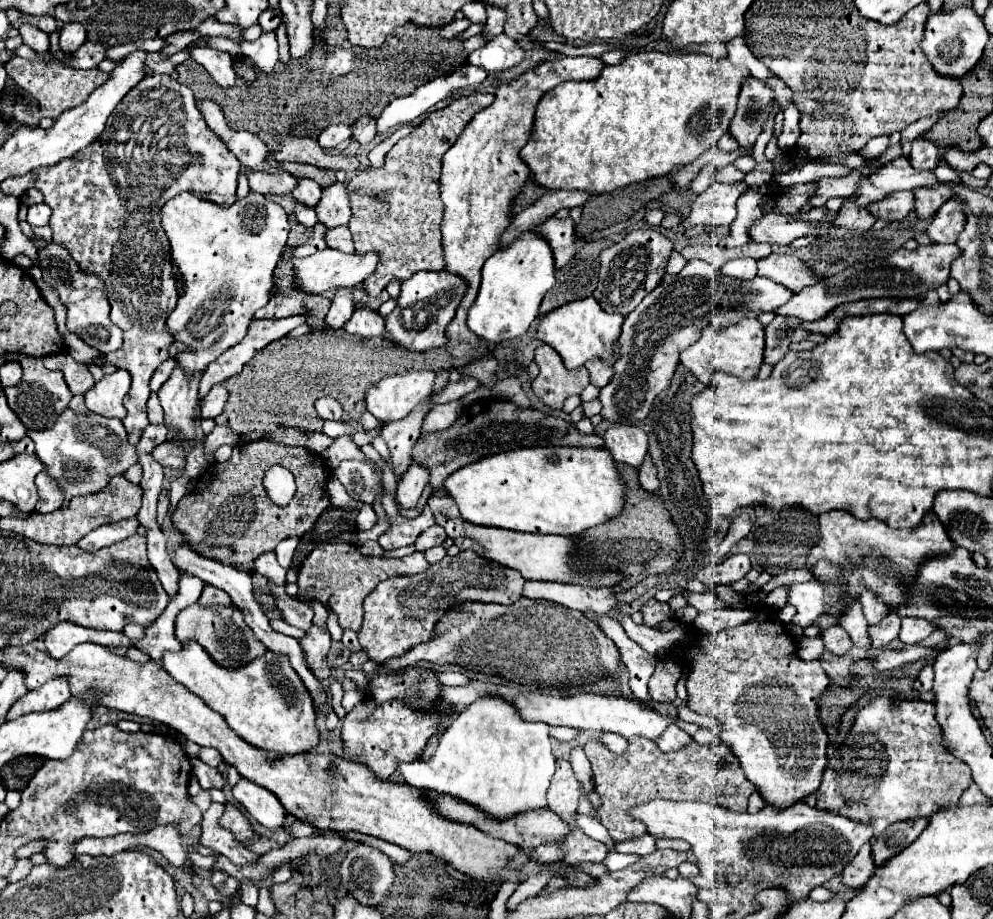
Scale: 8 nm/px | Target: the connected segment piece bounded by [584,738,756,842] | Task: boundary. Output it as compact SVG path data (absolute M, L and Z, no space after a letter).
M634 738L628 742L624 754L610 752L600 740L588 740L584 754L592 764L594 788L602 796L599 807L600 821L614 840L630 840L646 834L642 822L632 820L626 810L654 798L662 800L690 800L690 802L714 802L734 812L746 812L748 796L756 792L756 786L746 780L736 756L730 746L720 744L698 744L692 740L688 746L676 752L662 752L654 742L646 738Z

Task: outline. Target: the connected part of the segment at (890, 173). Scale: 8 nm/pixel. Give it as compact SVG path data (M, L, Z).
M896 158L888 162L884 168L870 176L870 182L884 192L898 192L898 190L914 190L922 186L940 186L934 172L920 172L910 166L906 158Z

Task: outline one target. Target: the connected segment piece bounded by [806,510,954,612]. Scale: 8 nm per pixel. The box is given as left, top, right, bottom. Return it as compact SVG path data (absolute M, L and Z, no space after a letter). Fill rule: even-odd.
M832 510L828 514L824 512L822 516L818 516L818 522L820 542L810 550L806 568L812 568L814 562L820 558L838 564L842 568L842 578L846 580L844 588L850 586L848 592L844 592L848 600L860 600L860 594L866 588L874 592L876 598L884 602L890 612L908 602L906 586L914 582L918 566L922 566L926 558L932 558L934 554L950 554L950 550L954 548L934 512L928 512L922 518L922 524L908 530L892 530L888 524L880 520L862 522L844 510ZM864 548L868 548L868 554L862 554Z

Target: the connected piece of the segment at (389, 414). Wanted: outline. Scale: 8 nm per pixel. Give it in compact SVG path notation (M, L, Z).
M430 370L382 378L382 382L366 390L366 410L384 424L400 420L432 392L434 378L436 374Z

